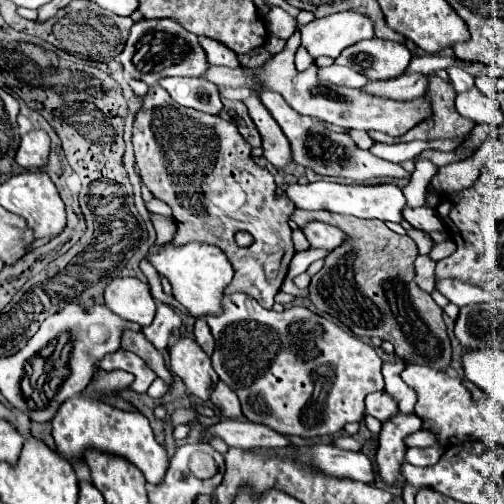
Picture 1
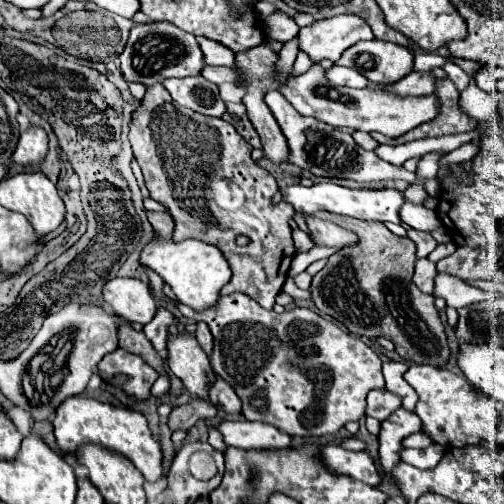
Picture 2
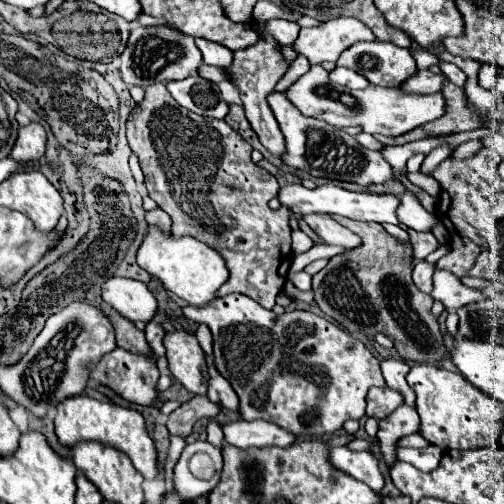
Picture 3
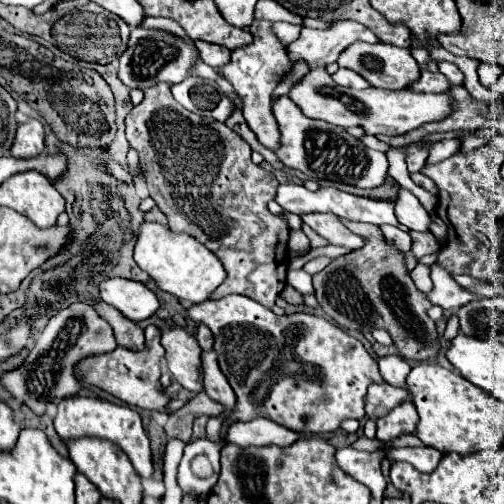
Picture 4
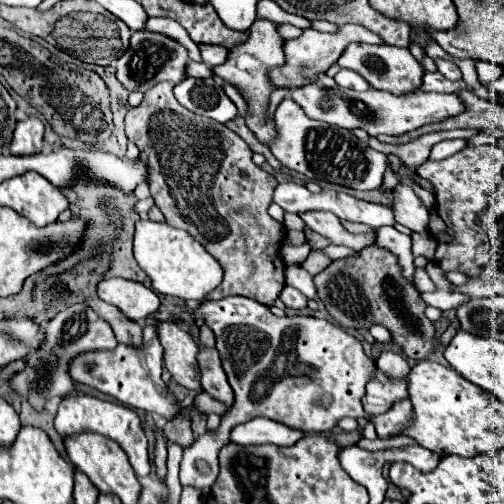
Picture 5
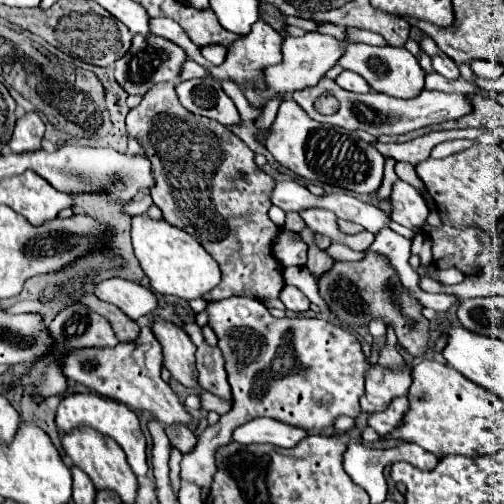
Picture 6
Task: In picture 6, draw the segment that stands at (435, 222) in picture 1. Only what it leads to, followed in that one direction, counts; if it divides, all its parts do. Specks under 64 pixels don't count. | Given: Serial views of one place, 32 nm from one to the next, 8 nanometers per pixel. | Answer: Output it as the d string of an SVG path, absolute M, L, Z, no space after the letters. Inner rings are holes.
M398 180L392 188L390 198L392 198L392 220L414 232L422 232L428 218L428 206L418 194L418 190Z

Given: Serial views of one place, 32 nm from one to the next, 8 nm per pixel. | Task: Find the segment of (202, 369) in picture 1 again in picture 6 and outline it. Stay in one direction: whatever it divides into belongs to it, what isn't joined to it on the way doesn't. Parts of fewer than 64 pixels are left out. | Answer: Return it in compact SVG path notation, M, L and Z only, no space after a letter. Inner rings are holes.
M154 318L152 330L164 350L164 368L168 368L172 378L176 378L186 388L196 388L198 386L194 370L196 346L188 338L188 334L180 326L166 322L162 318Z

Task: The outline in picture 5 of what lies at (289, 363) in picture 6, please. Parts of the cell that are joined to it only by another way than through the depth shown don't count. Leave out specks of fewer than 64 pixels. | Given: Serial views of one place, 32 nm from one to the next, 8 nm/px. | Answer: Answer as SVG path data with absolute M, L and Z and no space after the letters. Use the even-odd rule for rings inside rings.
M228 296L222 300L204 300L196 310L192 310L192 318L204 318L206 326L214 332L216 336L216 350L220 352L222 368L228 376L228 382L234 390L236 402L234 406L222 416L220 428L216 434L206 432L198 440L194 440L192 446L184 448L184 458L180 464L180 484L182 486L192 486L198 488L200 492L208 492L212 484L218 478L218 452L224 444L228 444L228 432L240 422L248 422L252 418L264 416L270 420L276 420L280 424L286 424L290 428L296 428L304 434L314 434L314 432L328 432L338 426L338 420L342 418L362 418L364 408L362 408L362 396L366 392L366 384L374 378L376 372L376 362L364 352L362 342L348 332L344 332L340 326L316 318L316 316L274 316L268 306L244 298L244 296ZM196 460L206 460L210 464L210 474L202 476L196 472L194 464Z

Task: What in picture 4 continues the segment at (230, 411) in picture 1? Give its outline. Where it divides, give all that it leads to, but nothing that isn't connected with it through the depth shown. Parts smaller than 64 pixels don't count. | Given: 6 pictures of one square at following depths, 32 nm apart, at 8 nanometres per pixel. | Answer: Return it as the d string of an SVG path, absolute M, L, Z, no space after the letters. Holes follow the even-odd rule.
M202 352L202 366L204 366L204 388L206 394L214 400L220 402L224 408L234 410L236 406L236 394L232 386L228 384L226 376L220 372L216 364L216 354L212 352Z

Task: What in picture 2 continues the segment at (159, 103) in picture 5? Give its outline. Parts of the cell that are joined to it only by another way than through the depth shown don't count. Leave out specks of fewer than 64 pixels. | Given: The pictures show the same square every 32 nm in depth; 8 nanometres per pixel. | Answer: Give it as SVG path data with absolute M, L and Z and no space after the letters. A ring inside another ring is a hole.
M162 84L150 86L150 90L146 90L146 96L142 98L140 108L132 114L130 144L134 150L134 158L142 168L144 184L150 190L150 196L162 202L174 218L174 240L182 242L194 238L220 248L232 268L232 280L222 288L222 294L242 292L270 310L274 306L276 294L282 290L282 284L288 276L286 272L290 268L290 260L296 254L290 236L292 232L288 226L288 220L294 216L295 211L291 204L283 200L278 204L272 202L274 194L278 192L278 184L268 170L260 168L250 158L252 146L236 132L230 122L198 114L176 104ZM238 234L250 236L250 244L238 246Z

